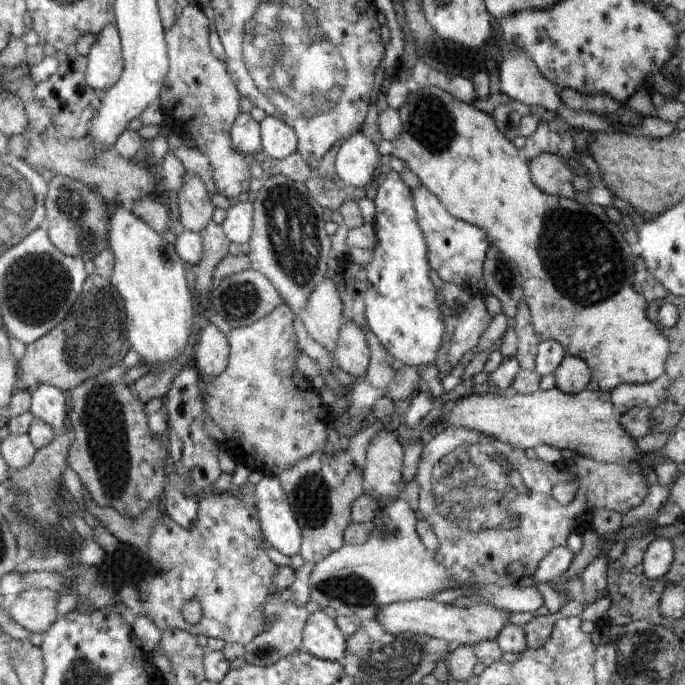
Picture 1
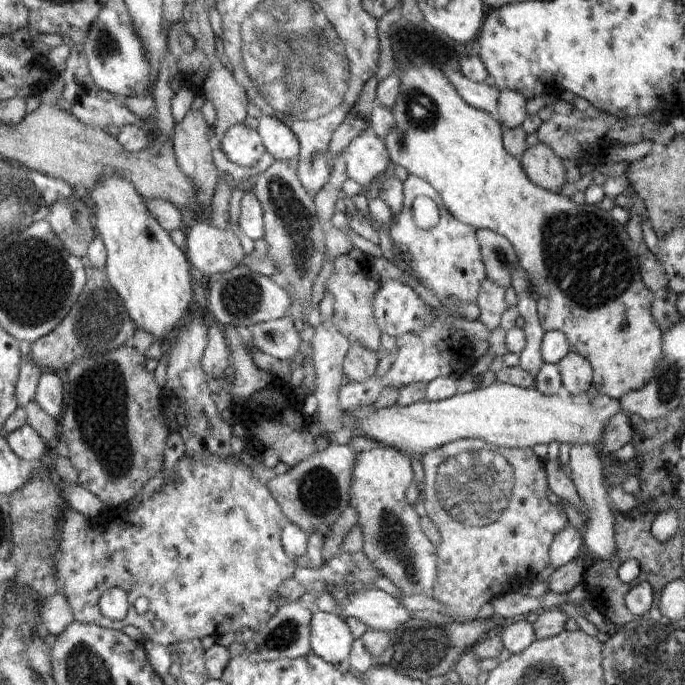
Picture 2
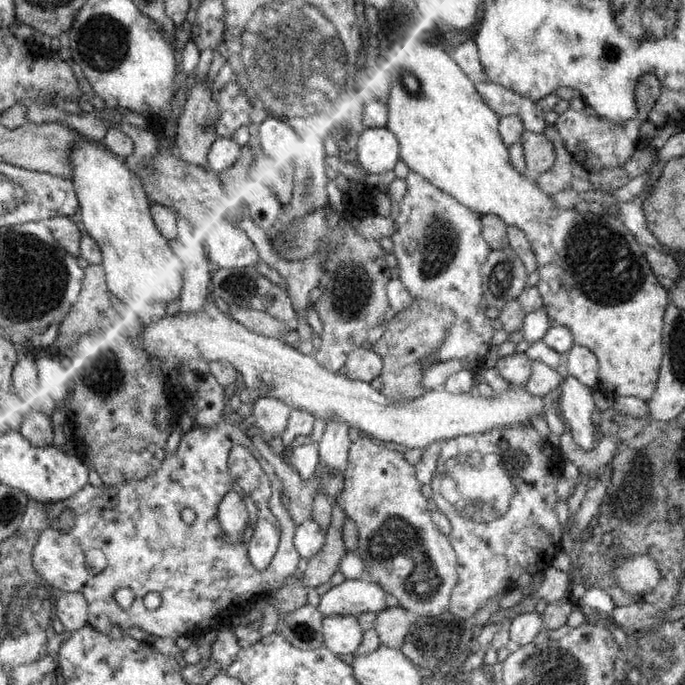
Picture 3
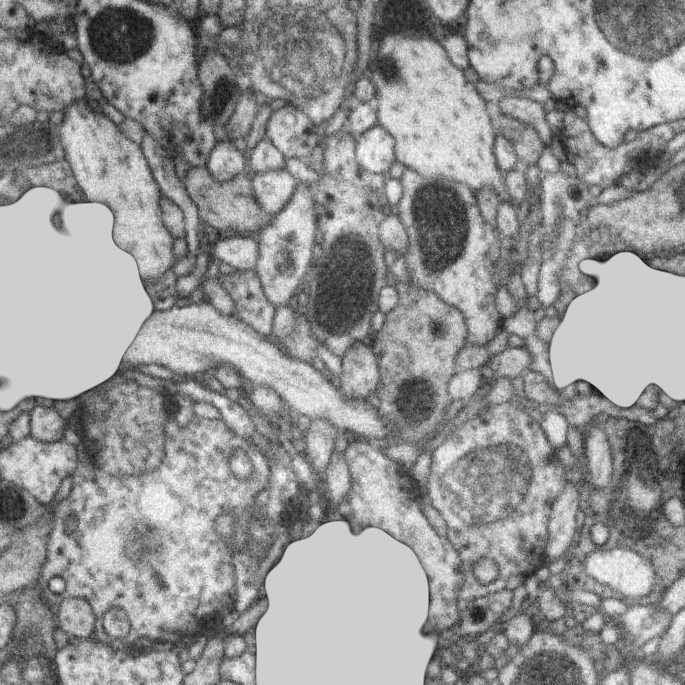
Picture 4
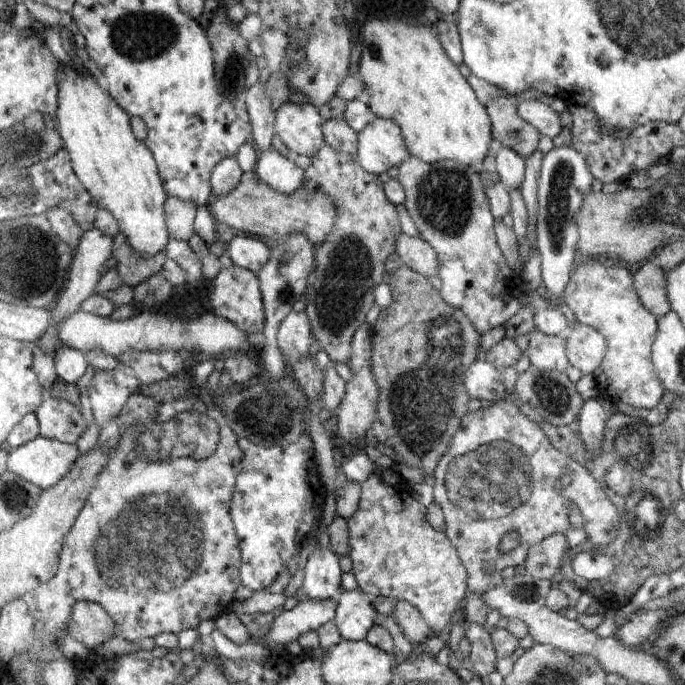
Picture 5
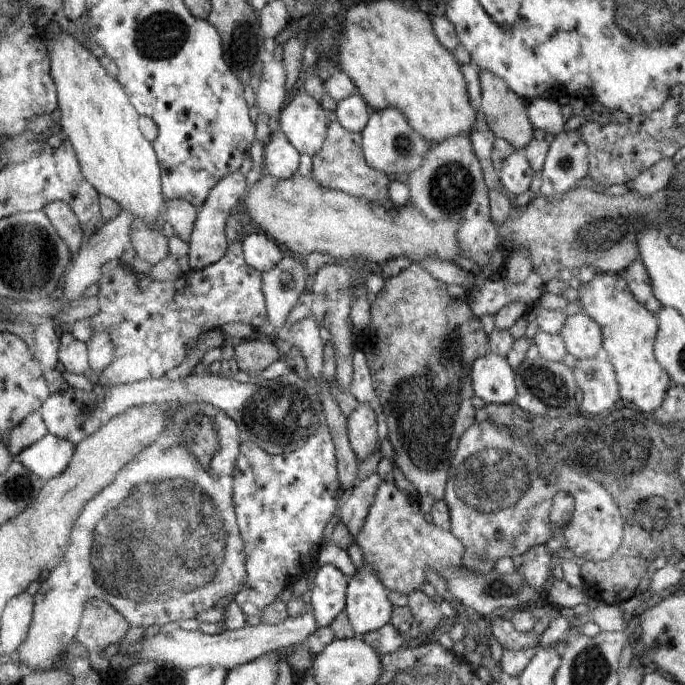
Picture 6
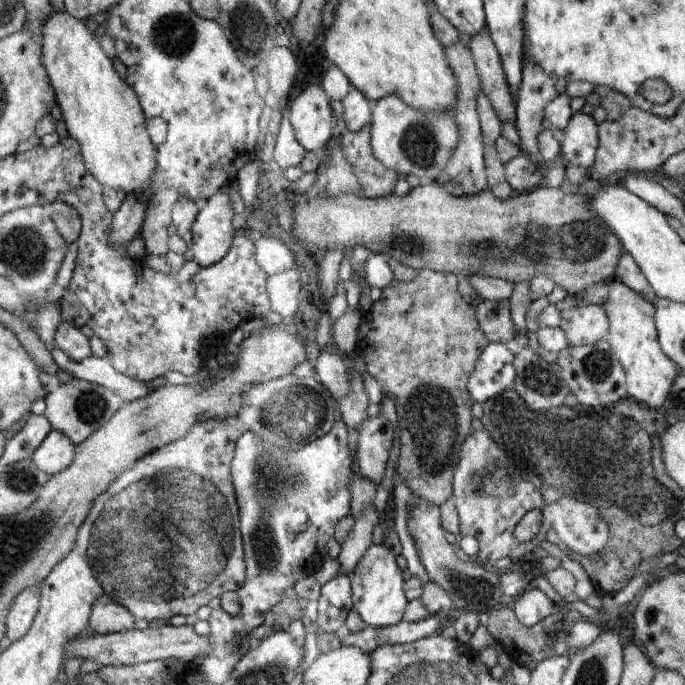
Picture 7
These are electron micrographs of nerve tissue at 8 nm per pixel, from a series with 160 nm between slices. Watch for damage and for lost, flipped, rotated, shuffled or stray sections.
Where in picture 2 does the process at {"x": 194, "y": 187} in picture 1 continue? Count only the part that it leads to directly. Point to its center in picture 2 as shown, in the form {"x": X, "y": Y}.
{"x": 191, "y": 140}

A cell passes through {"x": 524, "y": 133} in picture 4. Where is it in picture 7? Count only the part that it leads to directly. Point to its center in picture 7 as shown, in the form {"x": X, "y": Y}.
{"x": 490, "y": 64}

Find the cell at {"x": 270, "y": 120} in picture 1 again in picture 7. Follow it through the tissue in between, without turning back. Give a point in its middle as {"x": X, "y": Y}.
{"x": 312, "y": 117}

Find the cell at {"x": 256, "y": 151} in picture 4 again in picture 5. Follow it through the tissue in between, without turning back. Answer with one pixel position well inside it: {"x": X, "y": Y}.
{"x": 263, "y": 117}

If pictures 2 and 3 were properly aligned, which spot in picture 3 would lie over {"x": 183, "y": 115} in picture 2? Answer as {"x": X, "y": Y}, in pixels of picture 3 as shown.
{"x": 178, "y": 119}

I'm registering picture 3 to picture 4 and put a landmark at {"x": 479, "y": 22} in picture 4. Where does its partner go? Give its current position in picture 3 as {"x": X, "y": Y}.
{"x": 483, "y": 18}

